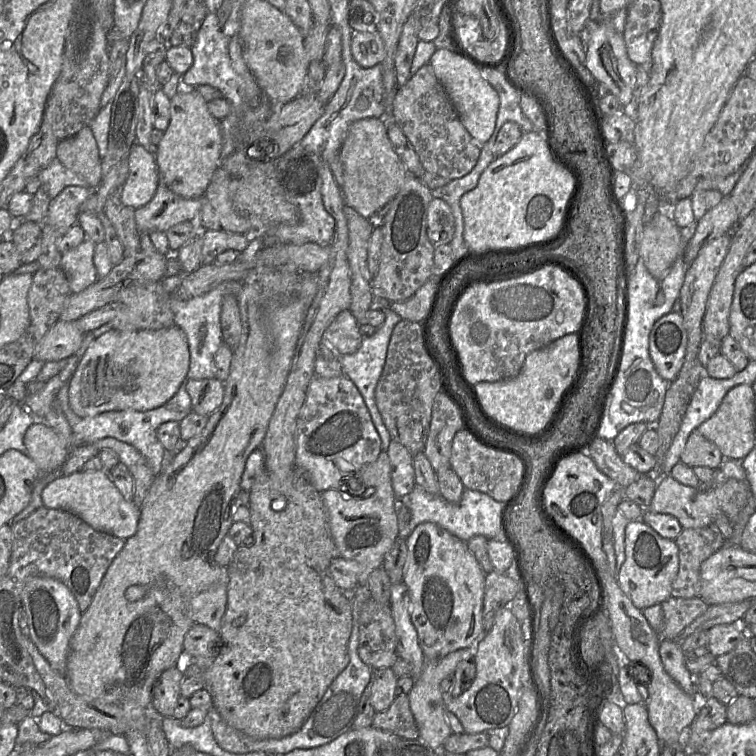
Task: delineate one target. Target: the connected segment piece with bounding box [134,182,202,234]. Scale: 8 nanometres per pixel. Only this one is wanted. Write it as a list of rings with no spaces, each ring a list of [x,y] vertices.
[[[159,182],[152,200],[135,210],[135,222],[140,234],[152,231],[166,233],[179,223],[196,223],[201,207],[202,198],[186,199],[180,197]]]

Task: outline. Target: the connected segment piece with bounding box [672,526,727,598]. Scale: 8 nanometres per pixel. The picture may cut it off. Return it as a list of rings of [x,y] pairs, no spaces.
[[[710,526],[696,529],[683,528],[674,541],[679,549],[679,570],[672,584],[672,596],[699,597],[701,564],[720,550],[727,541]]]

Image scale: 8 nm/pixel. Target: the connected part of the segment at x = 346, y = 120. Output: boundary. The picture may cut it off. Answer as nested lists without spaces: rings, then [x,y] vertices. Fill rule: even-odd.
[[[342,49],[342,63],[345,67],[345,75],[336,93],[325,103],[324,114],[296,145],[275,160],[279,183],[286,199],[297,207],[300,220],[294,225],[281,224],[275,227],[269,236],[263,239],[265,246],[272,245],[269,239],[274,239],[281,244],[330,245],[334,237],[335,220],[326,211],[322,201],[323,167],[329,166],[332,159],[340,155],[344,138],[353,122],[365,118],[382,119],[385,117],[381,63],[371,68],[363,68],[354,60],[351,49]],[[360,97],[365,97],[368,101],[368,107],[365,110],[356,108]]]

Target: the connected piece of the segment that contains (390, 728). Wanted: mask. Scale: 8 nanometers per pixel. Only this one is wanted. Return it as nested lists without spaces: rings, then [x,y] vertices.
[[[407,694],[397,695],[387,710],[375,713],[372,726],[393,733],[403,740],[419,738]]]

